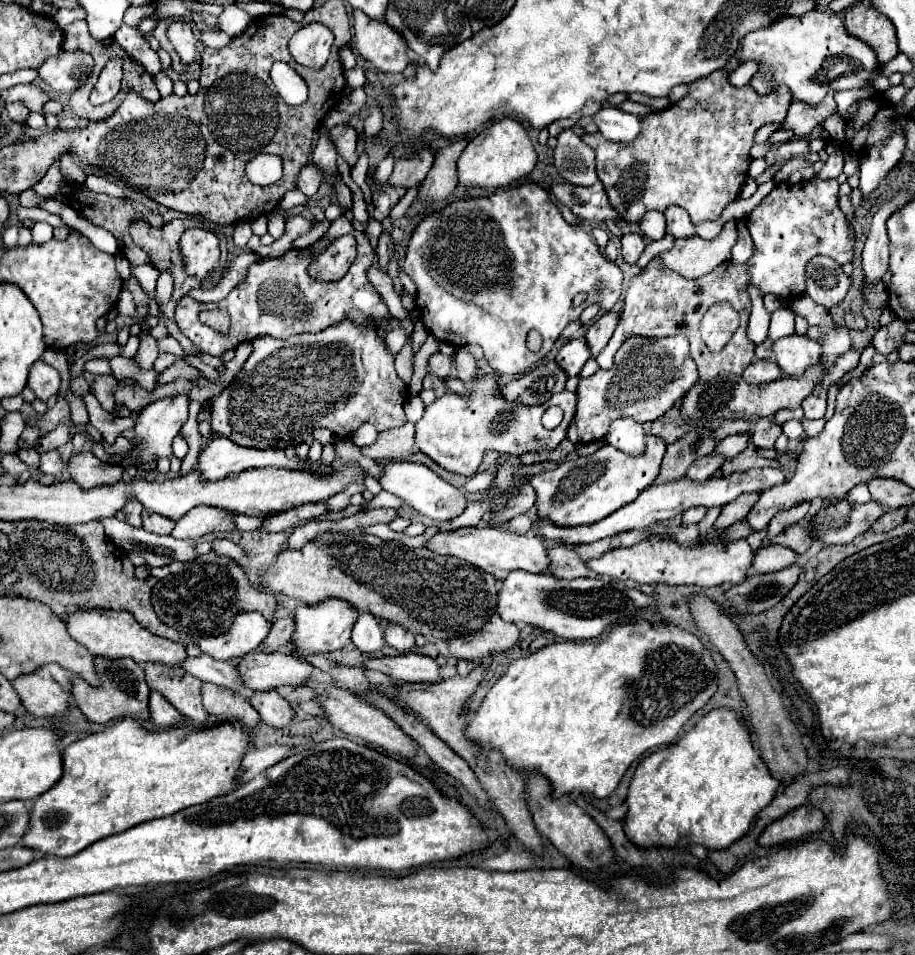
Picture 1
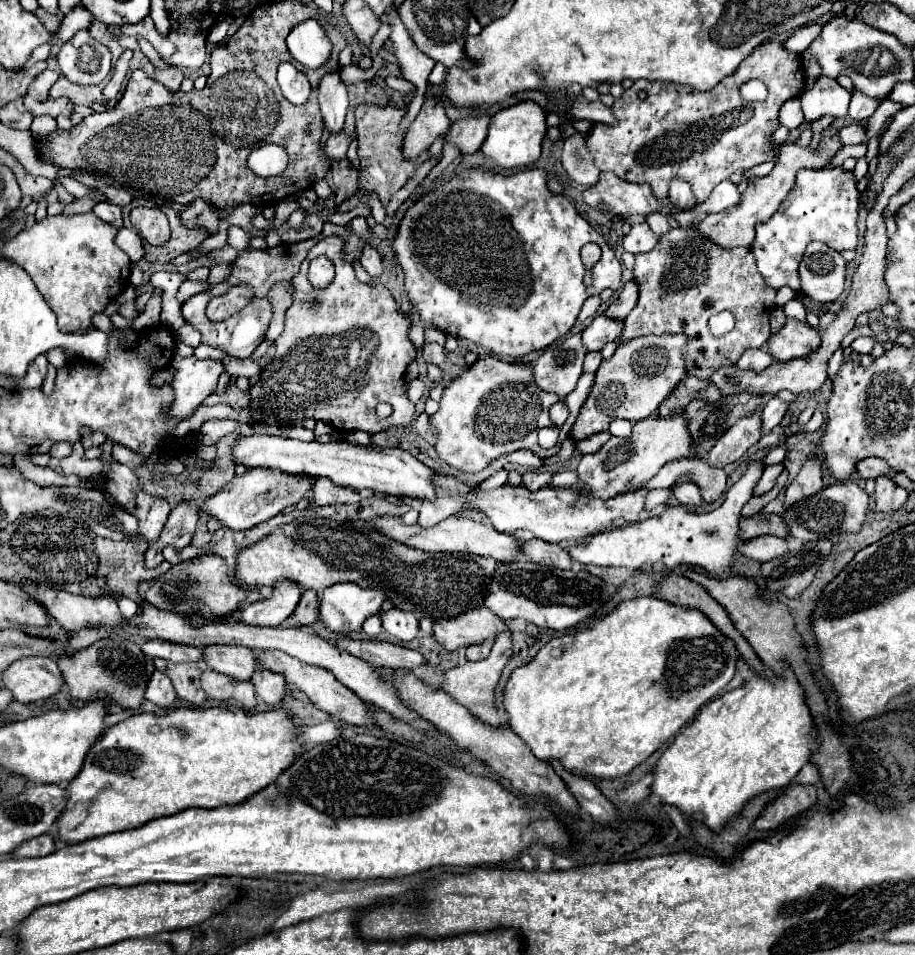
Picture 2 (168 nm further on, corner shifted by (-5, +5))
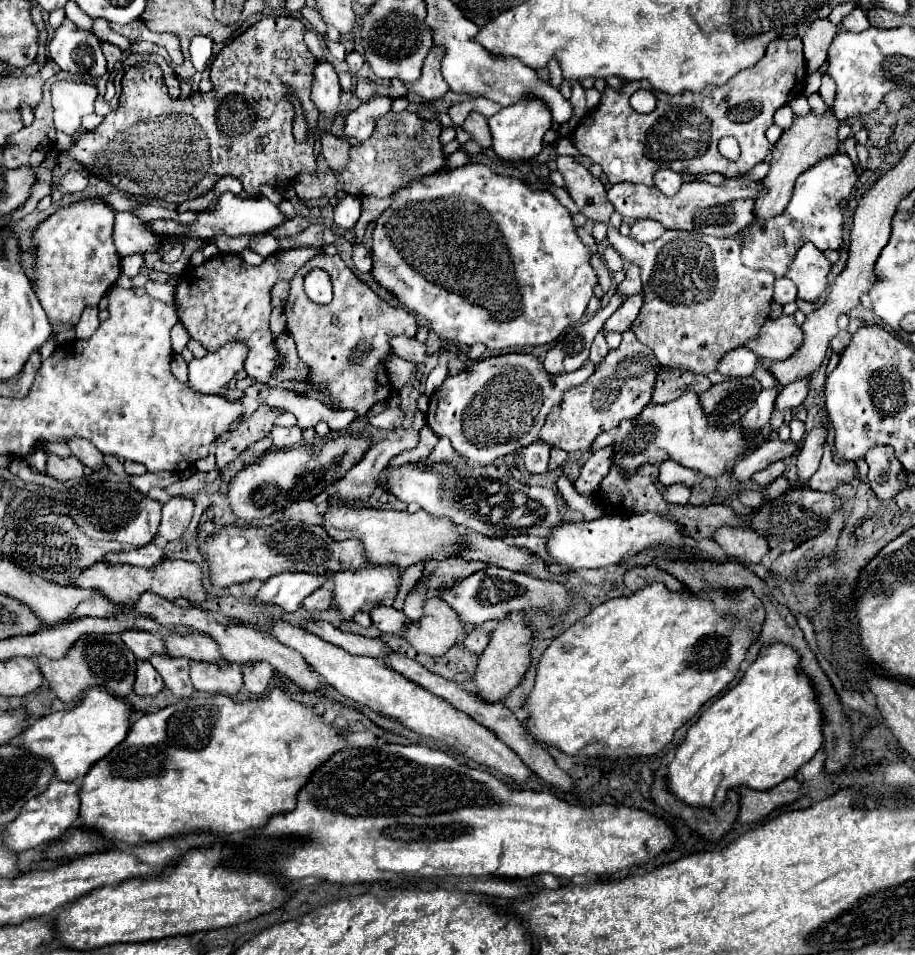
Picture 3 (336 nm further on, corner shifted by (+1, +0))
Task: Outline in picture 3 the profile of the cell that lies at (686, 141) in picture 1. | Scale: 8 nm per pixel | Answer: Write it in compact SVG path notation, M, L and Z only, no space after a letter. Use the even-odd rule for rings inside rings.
M773 40L759 64L747 68L747 72L739 72L739 76L733 76L719 88L705 88L699 94L681 92L675 96L655 90L657 108L649 114L639 114L629 106L629 98L635 90L651 90L647 80L625 82L621 90L607 86L599 106L587 112L571 132L571 142L583 156L603 166L611 184L631 182L653 186L653 176L659 170L673 170L689 176L711 172L741 176L755 164L767 160L771 144L765 130L773 124L775 110L799 96L805 88L805 80L801 40ZM723 136L735 136L741 144L741 158L737 162L729 162L719 154L717 142Z

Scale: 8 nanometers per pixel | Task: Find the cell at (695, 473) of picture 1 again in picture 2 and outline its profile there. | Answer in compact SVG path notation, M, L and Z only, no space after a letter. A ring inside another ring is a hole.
M749 415L739 419L709 451L707 463L713 467L725 467L729 463L735 463L741 459L749 447L753 447L761 439L761 419L759 415Z

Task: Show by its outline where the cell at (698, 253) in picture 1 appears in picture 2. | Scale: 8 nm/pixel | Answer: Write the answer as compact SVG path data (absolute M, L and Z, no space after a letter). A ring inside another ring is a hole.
M827 127L821 131L821 141L819 141L817 149L811 145L799 145L795 141L793 143L785 141L783 145L779 145L779 157L777 157L773 171L765 177L755 177L749 183L749 187L741 193L741 201L735 207L725 209L721 213L707 215L707 219L699 225L699 231L705 237L719 243L721 247L751 247L751 243L755 239L755 225L767 223L773 217L773 213L781 207L787 193L795 185L797 171L803 167L827 167L841 147L843 147L843 143L839 141L835 127Z

